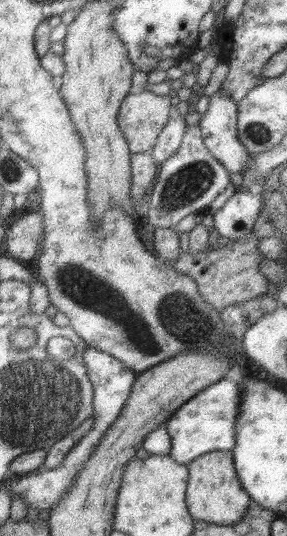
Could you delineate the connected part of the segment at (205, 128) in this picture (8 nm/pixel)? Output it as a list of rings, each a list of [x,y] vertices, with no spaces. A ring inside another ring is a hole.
[[[219,90],[208,96],[208,108],[201,114],[199,129],[206,150],[225,172],[241,173],[249,162],[249,154],[237,138],[237,106]]]

